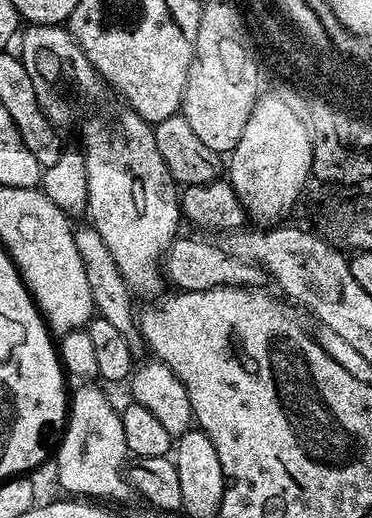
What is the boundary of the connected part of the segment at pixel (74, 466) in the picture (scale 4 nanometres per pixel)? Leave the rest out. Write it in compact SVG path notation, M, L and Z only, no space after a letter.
M80 384L76 391L71 391L71 406L66 415L65 431L58 443L54 459L58 466L58 480L61 491L68 496L83 496L88 500L108 500L113 498L116 502L124 502L130 495L130 487L122 471L125 469L126 451L124 437L122 436L122 420L117 407L108 403L108 398L99 390L96 384Z

